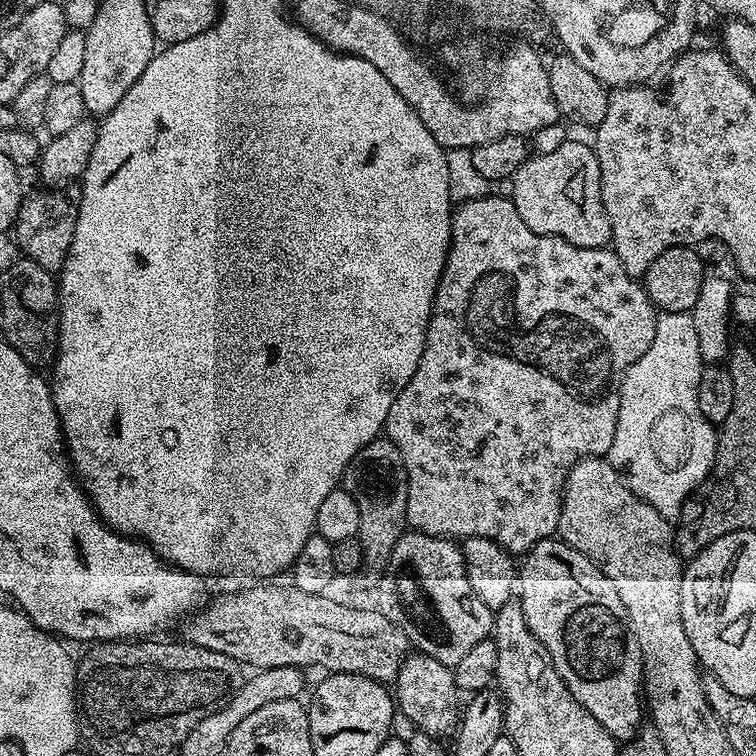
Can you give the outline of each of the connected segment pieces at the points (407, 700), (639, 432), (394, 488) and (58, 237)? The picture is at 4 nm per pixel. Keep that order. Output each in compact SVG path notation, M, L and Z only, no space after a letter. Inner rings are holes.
M413 651L405 656L394 681L394 704L413 725L413 729L437 738L451 737L462 715L462 693L456 687L452 669L438 658L430 658L425 652ZM461 699L461 700L460 700Z
M661 311L656 318L654 342L650 342L650 350L646 350L638 362L628 367L620 387L618 426L614 426L614 442L606 459L624 477L624 483L635 496L642 497L650 506L654 506L654 510L658 510L658 514L669 518L679 517L680 509L689 496L708 477L716 457L717 429L701 414L698 406L701 367L698 334L694 334L691 311ZM670 406L690 410L696 414L696 420L701 419L701 440L693 445L692 459L688 460L684 468L665 476L657 467L651 449L647 449L646 431L648 424L652 424L653 416Z
M381 434L375 440L366 442L354 458L344 468L342 487L358 502L359 542L364 551L365 561L380 560L387 562L390 550L394 550L394 542L404 535L408 528L406 518L406 490L408 479L402 462L402 454L398 454L398 446L390 442L387 435Z
M60 186L55 190L44 190L48 192L36 192L33 196L25 195L20 201L20 209L16 215L14 233L16 240L20 243L20 248L25 257L38 266L49 270L59 270L64 267L64 260L70 250L70 242L74 238L74 230L78 222L78 210L80 209L80 189L76 186Z

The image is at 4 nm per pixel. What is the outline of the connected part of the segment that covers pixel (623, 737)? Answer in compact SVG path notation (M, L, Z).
M559 538L539 540L523 560L518 568L518 603L526 618L526 626L534 638L542 642L554 670L558 670L562 682L566 682L577 702L594 714L594 718L598 718L617 742L632 740L642 727L640 708L642 712L644 659L628 627L628 615L618 598L618 590L614 590L614 582L610 582L600 565Z

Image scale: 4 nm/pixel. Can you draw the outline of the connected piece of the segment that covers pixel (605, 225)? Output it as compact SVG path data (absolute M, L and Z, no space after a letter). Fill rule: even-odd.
M569 138L550 154L529 155L510 178L510 199L522 222L540 236L557 236L579 248L603 248L611 241L610 218L602 206L600 163L591 143Z

